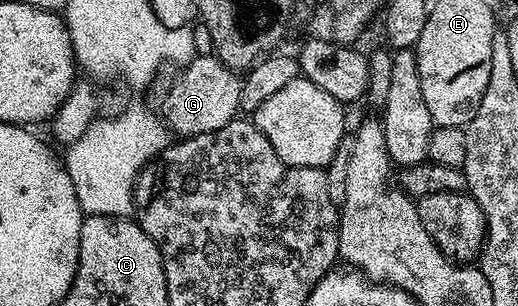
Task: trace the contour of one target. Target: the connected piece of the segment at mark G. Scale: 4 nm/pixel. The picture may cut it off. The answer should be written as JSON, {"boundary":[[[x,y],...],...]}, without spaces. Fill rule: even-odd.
{"boundary":[[[215,54],[195,56],[179,72],[180,80],[174,81],[164,96],[162,111],[164,123],[177,137],[210,134],[214,130],[222,130],[222,126],[237,119],[240,112],[241,77],[233,69],[227,68]]]}

